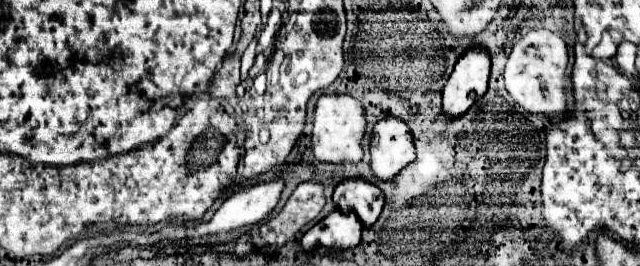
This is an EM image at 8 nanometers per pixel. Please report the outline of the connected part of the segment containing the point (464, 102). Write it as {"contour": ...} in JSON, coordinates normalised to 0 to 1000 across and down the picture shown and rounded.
{"contour":[[[734,177],[713,237],[694,327],[694,432],[719,440],[738,402],[744,365],[763,335],[766,199],[759,177]]]}

